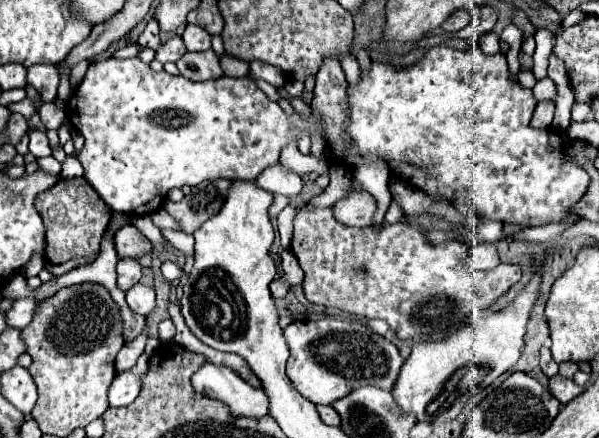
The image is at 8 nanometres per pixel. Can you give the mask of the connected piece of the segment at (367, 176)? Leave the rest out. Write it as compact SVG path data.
M384 162L368 164L368 166L354 170L354 180L358 180L364 186L364 190L370 192L378 202L378 210L372 222L374 226L380 226L384 222L384 214L392 202L392 196L388 192L388 178L390 178L390 172L386 170Z

